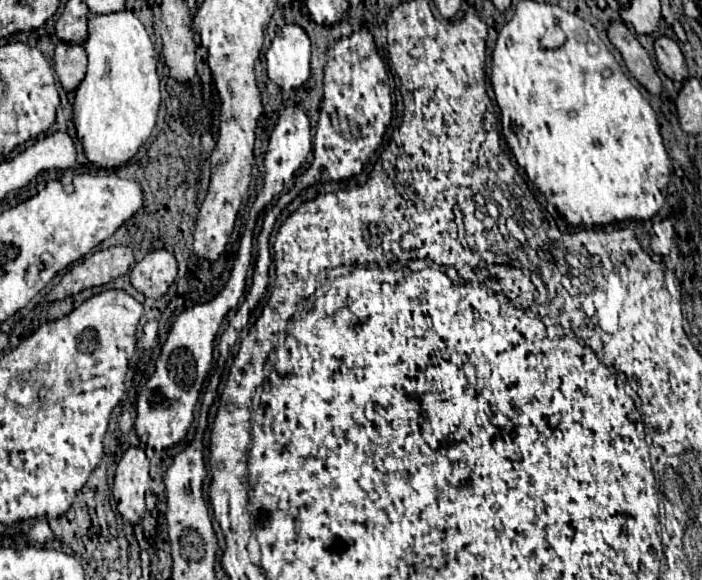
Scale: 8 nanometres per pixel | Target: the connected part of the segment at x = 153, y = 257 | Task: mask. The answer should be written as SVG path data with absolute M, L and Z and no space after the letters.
M154 249L132 267L130 279L136 291L160 299L176 279L176 259L166 249Z

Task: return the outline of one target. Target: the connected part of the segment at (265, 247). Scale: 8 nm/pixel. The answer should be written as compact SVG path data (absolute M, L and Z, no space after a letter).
M272 207L268 213L266 213L266 219L264 219L264 225L262 225L262 231L258 235L258 257L256 257L256 265L260 267L270 267L270 233L272 233L272 227L274 227L274 221L276 217L280 215L280 207Z

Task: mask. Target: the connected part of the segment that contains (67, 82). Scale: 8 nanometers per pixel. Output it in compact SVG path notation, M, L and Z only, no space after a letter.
M64 43L56 45L54 55L54 71L66 91L72 91L80 85L86 75L86 51L82 45Z

